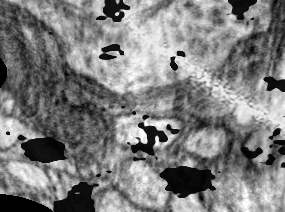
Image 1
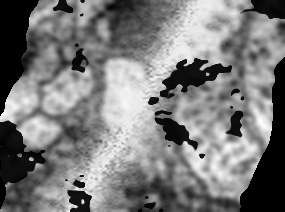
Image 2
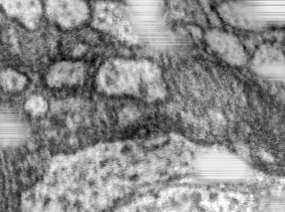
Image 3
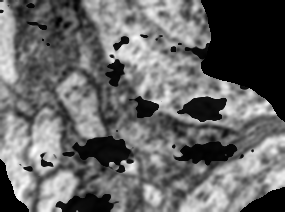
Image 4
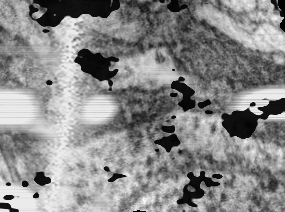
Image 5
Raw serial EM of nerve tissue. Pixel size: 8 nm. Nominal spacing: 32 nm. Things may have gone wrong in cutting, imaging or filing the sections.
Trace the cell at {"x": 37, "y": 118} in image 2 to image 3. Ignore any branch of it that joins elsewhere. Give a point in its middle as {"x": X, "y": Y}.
{"x": 63, "y": 7}

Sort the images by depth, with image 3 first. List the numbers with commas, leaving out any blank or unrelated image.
3, 1, 5, 4, 2

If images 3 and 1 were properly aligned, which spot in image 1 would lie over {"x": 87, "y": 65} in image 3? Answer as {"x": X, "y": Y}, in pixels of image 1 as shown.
{"x": 183, "y": 146}

